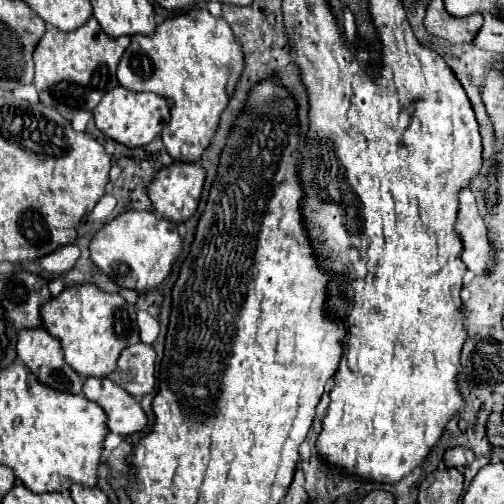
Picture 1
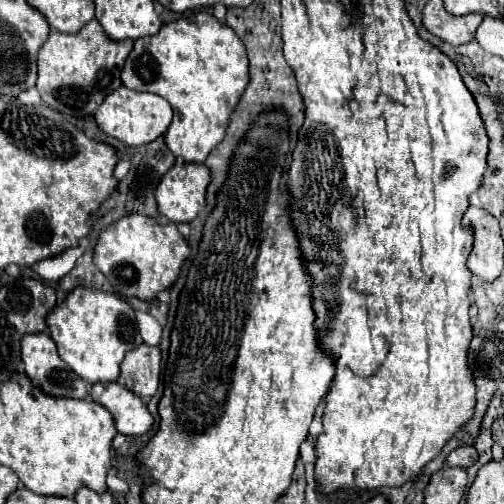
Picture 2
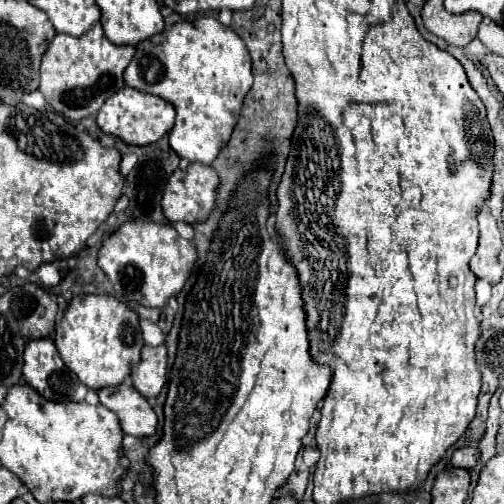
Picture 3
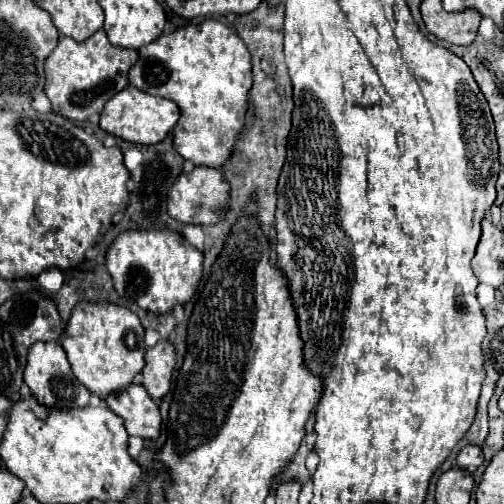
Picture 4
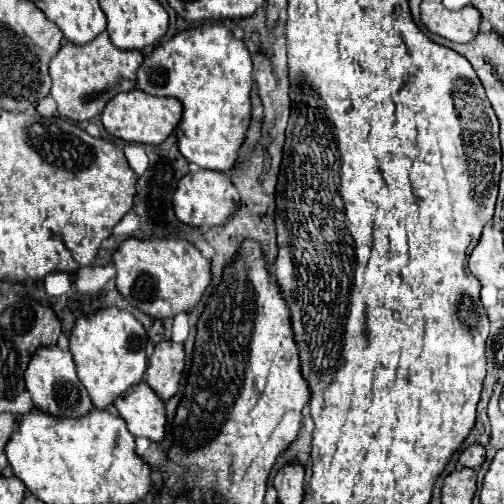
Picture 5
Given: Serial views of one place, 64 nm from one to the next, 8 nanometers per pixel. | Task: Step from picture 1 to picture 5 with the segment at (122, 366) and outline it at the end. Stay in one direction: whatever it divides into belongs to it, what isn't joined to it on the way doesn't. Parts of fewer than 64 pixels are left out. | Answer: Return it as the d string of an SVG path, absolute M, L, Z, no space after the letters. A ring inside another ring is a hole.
M170 340L158 342L150 356L150 364L146 370L146 382L166 402L176 394L182 370L184 370L182 344L176 344Z

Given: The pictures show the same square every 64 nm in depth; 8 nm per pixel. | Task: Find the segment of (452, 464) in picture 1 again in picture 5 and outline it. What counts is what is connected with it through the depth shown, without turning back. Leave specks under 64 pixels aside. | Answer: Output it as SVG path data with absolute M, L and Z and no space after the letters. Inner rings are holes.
M472 444L472 446L468 446L468 448L460 454L458 462L460 462L462 466L466 466L466 468L480 470L480 466L484 464L484 458L486 458L486 450L484 450L480 444Z

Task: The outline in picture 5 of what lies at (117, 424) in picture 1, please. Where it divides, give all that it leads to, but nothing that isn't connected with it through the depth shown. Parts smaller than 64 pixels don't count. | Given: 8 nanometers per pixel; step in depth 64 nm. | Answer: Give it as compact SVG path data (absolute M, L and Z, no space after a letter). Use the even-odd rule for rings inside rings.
M140 382L132 386L112 404L118 410L120 418L126 420L132 436L144 436L154 442L160 442L164 438L164 402L152 392L152 388L148 388L148 384Z

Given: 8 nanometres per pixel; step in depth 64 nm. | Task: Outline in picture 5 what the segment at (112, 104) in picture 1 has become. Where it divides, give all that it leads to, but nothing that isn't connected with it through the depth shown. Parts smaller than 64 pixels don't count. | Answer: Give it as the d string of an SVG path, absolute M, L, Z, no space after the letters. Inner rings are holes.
M132 88L128 92L116 94L102 112L102 126L116 138L138 144L160 144L164 142L172 130L178 126L182 116L182 104L174 98L160 98L142 92L140 88Z

